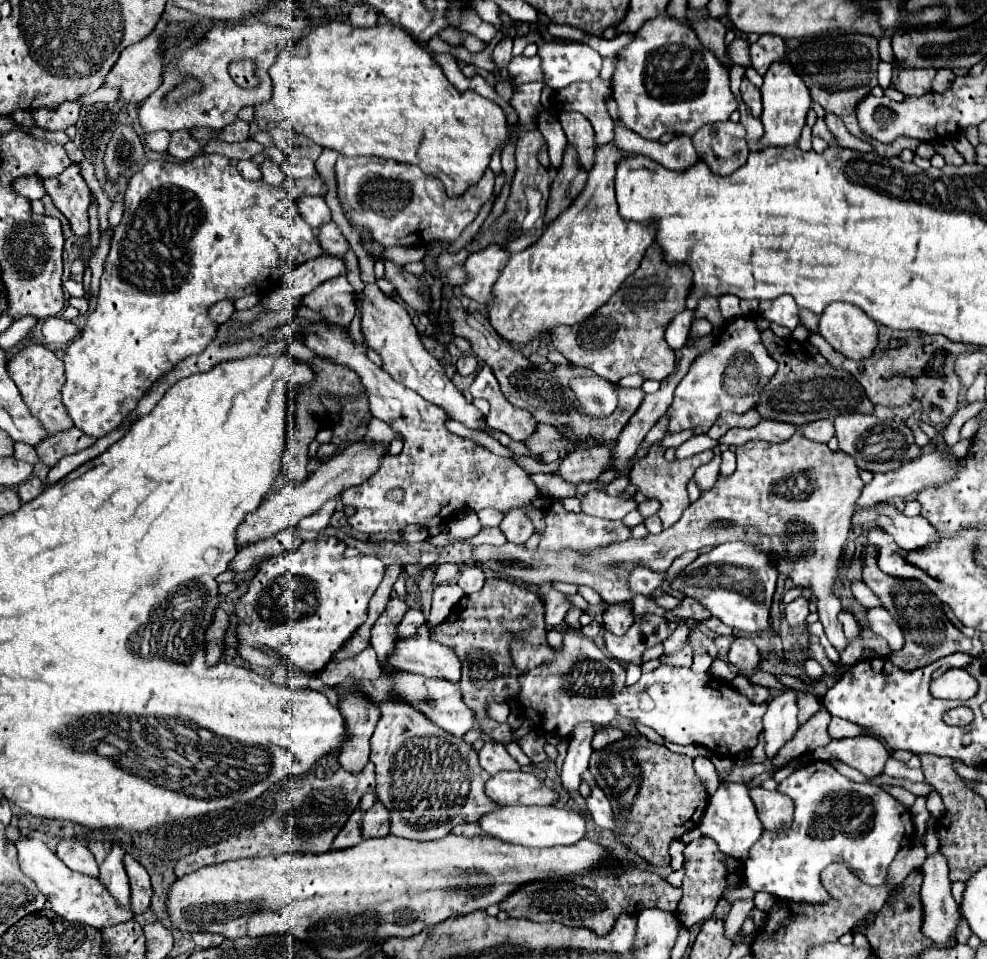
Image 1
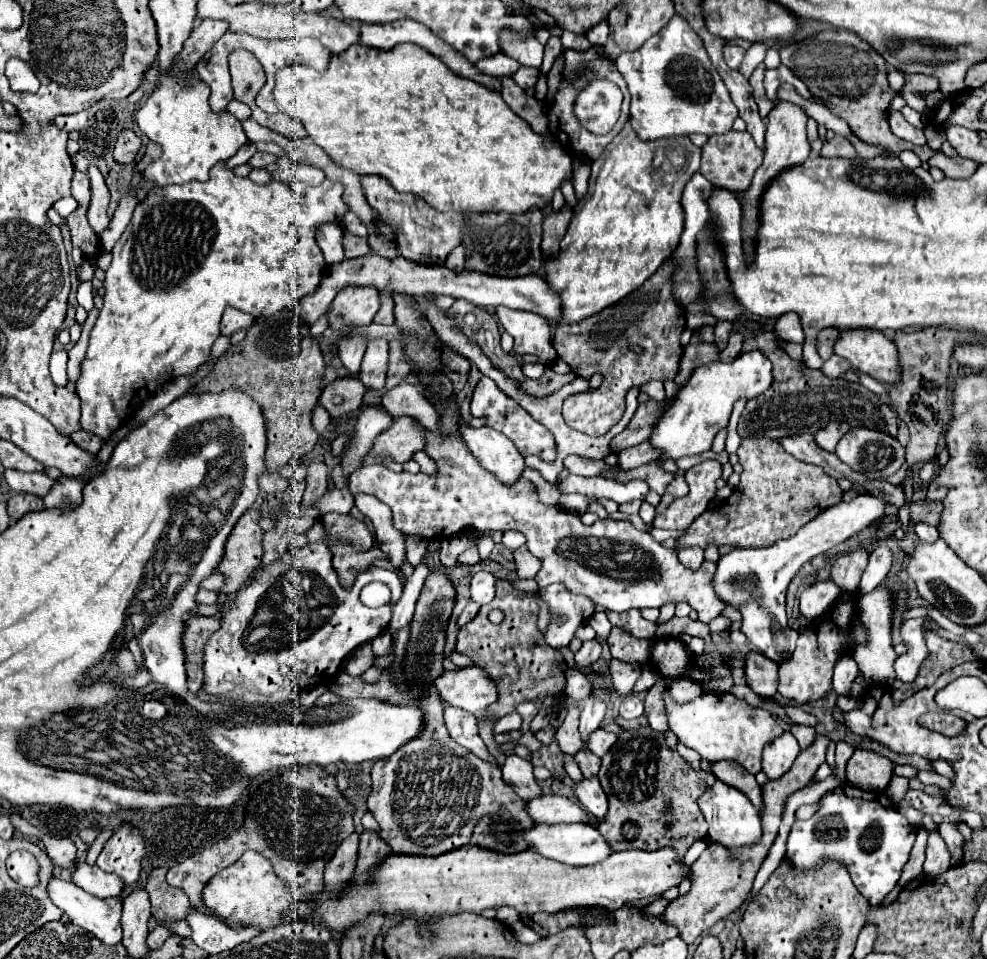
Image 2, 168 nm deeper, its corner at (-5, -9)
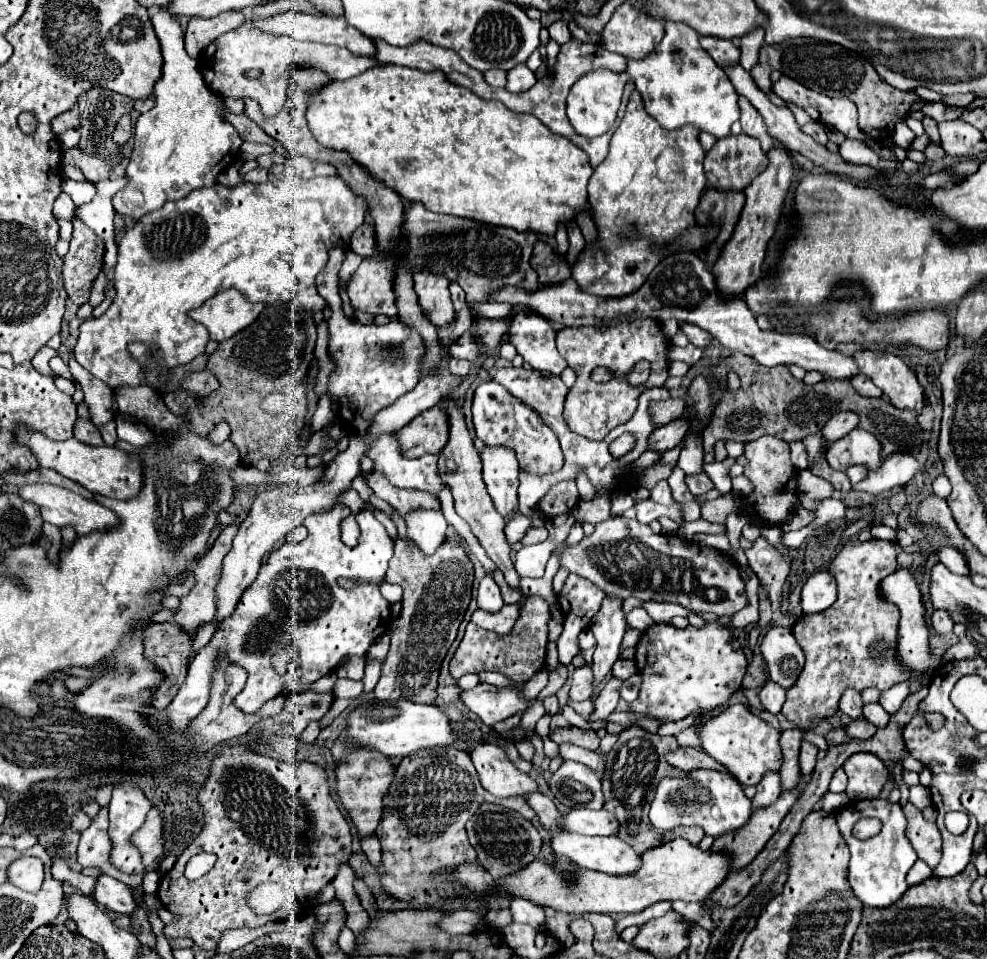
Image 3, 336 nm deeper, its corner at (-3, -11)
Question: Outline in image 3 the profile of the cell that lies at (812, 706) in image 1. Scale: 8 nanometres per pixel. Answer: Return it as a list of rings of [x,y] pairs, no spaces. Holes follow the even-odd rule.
[[[804,741],[802,749],[800,749],[800,767],[802,767],[802,775],[810,777],[814,767],[816,767],[816,755],[818,755],[818,747]]]

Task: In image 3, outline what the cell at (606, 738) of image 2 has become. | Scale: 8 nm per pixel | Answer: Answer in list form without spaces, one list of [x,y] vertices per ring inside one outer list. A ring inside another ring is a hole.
[[[562,727],[562,729],[554,729],[550,731],[550,739],[558,745],[562,743],[572,743],[584,749],[592,749],[596,751],[600,747],[600,737],[596,735],[594,729],[578,729],[578,727]]]

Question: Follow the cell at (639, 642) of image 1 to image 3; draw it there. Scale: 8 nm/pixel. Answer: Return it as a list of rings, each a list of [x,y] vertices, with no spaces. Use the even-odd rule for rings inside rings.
[[[612,677],[604,687],[602,687],[602,691],[596,695],[596,699],[594,699],[594,711],[592,711],[592,715],[590,715],[590,723],[592,721],[606,721],[608,719],[608,715],[616,709],[616,705],[618,705],[618,689],[620,689],[620,685],[622,685],[622,681],[620,679],[616,679],[616,677]]]

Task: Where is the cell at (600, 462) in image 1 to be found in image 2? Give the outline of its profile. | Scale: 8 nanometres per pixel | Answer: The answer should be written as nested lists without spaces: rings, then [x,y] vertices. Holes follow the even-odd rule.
[[[648,441],[636,445],[636,447],[630,447],[630,449],[624,449],[618,453],[618,467],[620,469],[634,469],[634,467],[640,467],[652,459],[660,459],[660,455],[656,455],[656,451],[652,451],[652,445],[648,445]]]

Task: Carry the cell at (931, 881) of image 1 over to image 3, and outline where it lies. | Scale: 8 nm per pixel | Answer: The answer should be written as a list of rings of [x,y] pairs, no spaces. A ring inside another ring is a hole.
[[[906,803],[904,807],[906,815],[906,837],[910,839],[912,847],[918,851],[918,857],[928,863],[928,867],[936,867],[942,857],[942,839],[936,823],[926,821],[922,817],[922,811],[918,811],[912,803]]]

